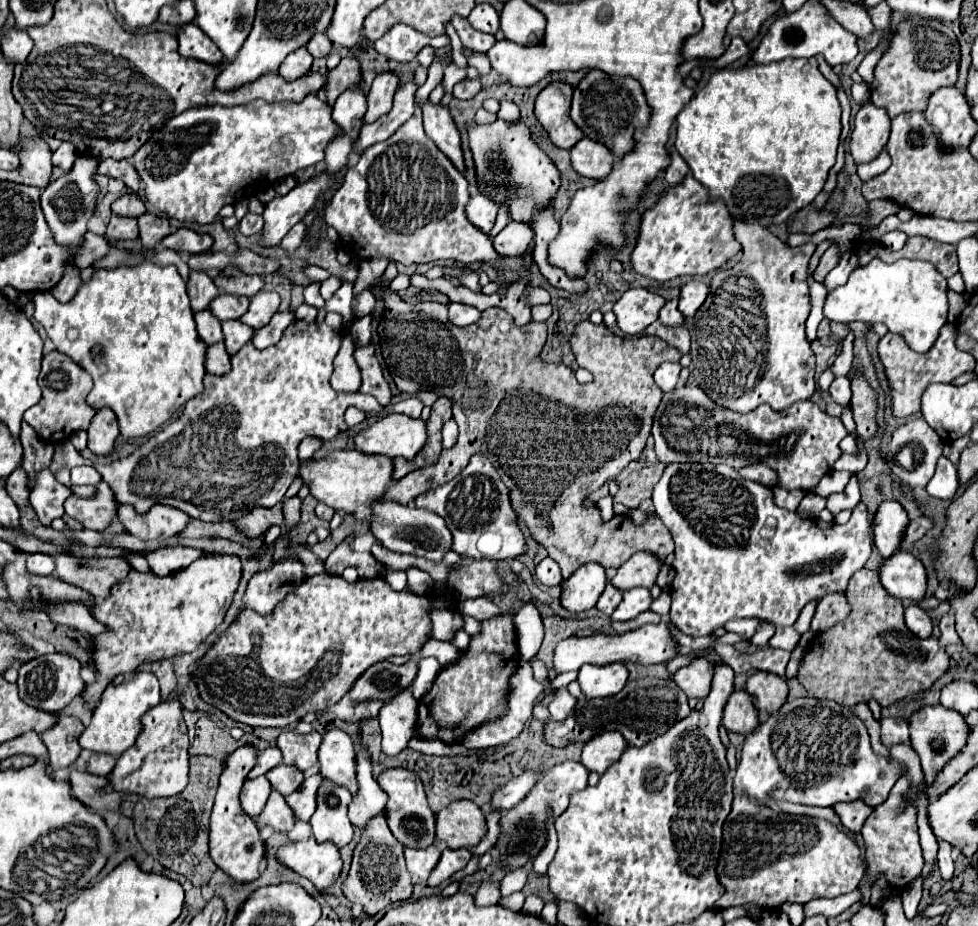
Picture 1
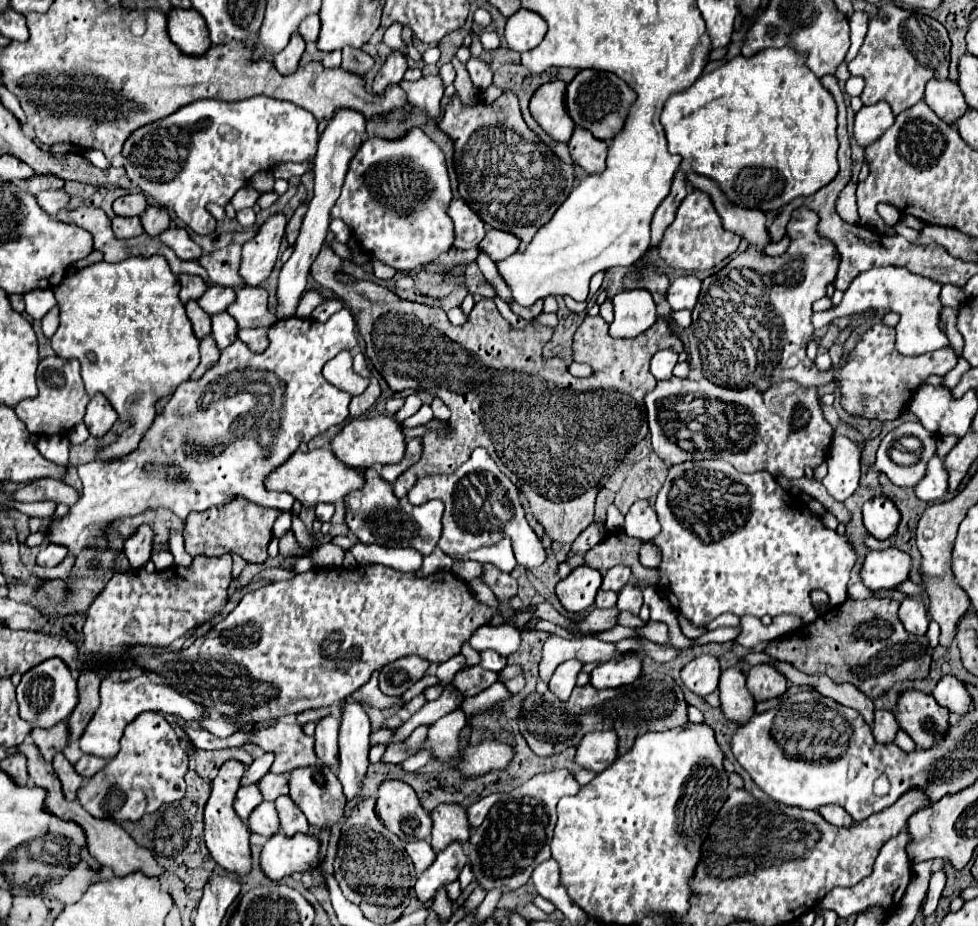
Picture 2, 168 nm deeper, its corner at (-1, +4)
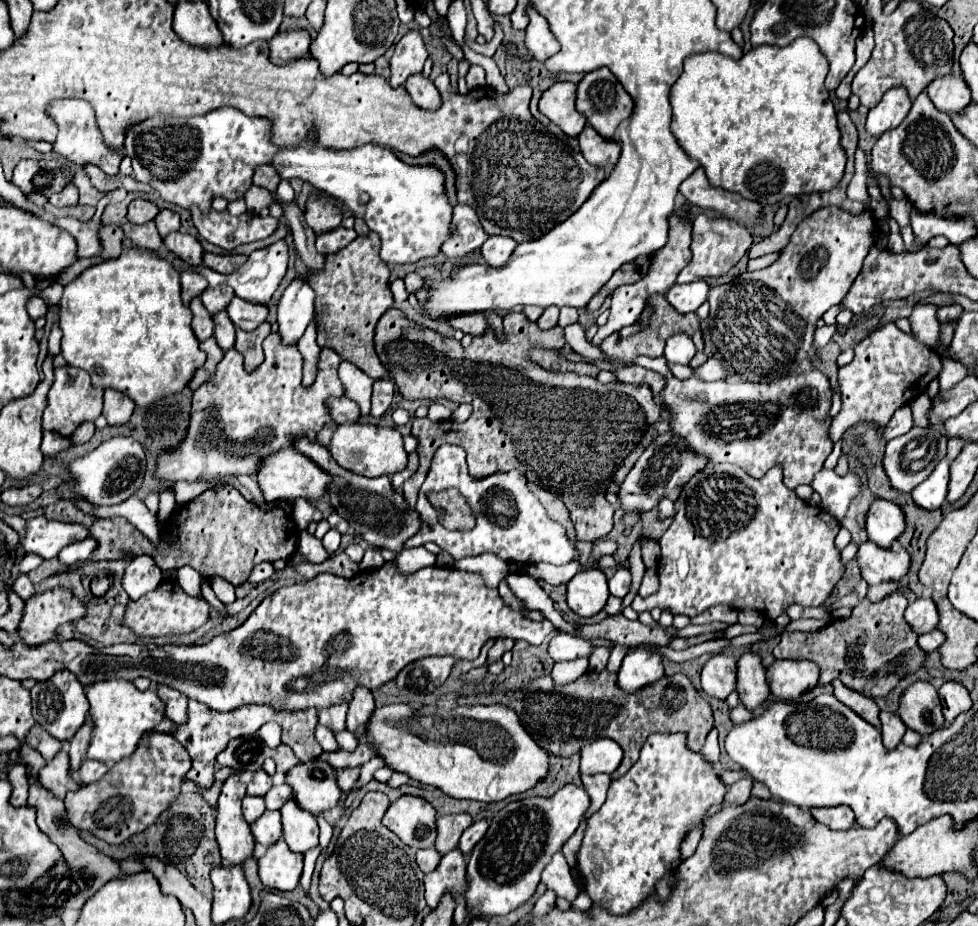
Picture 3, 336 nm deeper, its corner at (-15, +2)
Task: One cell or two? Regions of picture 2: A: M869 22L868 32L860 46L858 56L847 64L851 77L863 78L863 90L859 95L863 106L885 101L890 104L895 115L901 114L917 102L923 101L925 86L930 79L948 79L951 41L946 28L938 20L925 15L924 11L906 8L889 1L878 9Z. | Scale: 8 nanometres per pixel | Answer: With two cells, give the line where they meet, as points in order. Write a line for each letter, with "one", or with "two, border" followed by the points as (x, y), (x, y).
A: one

